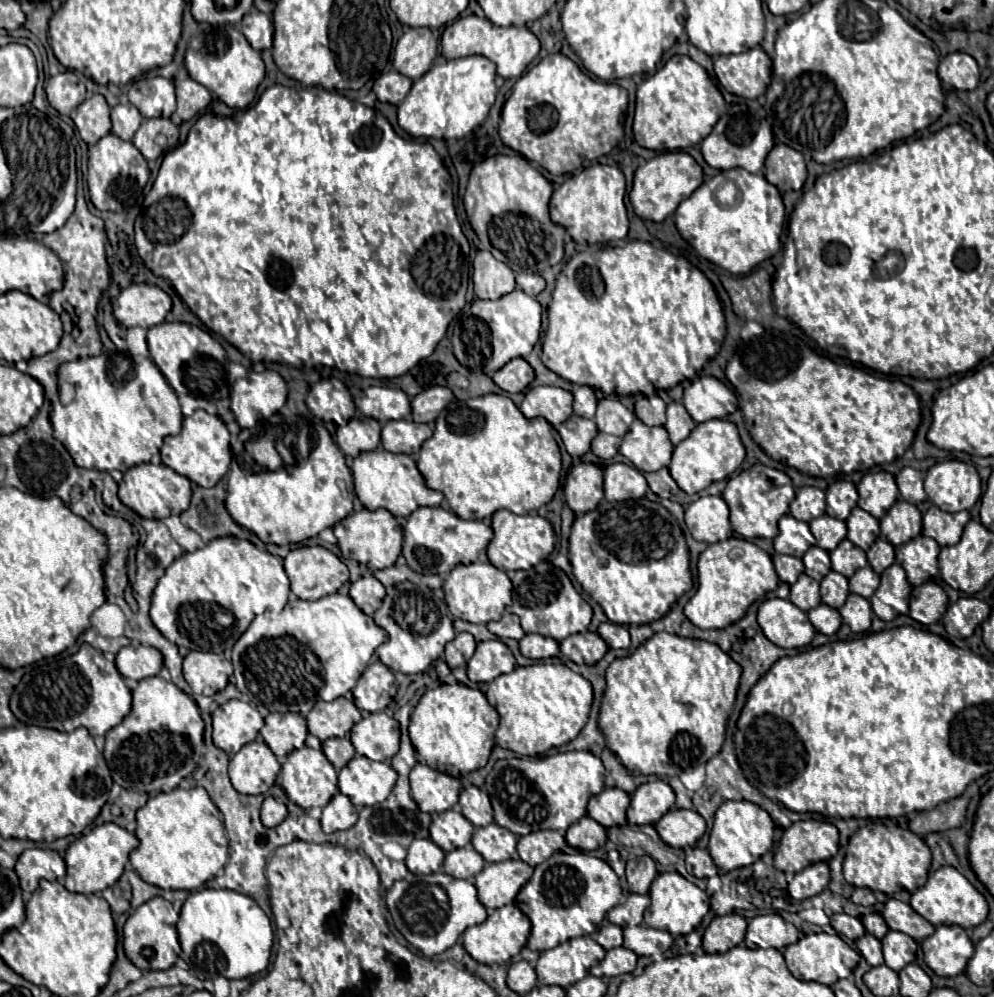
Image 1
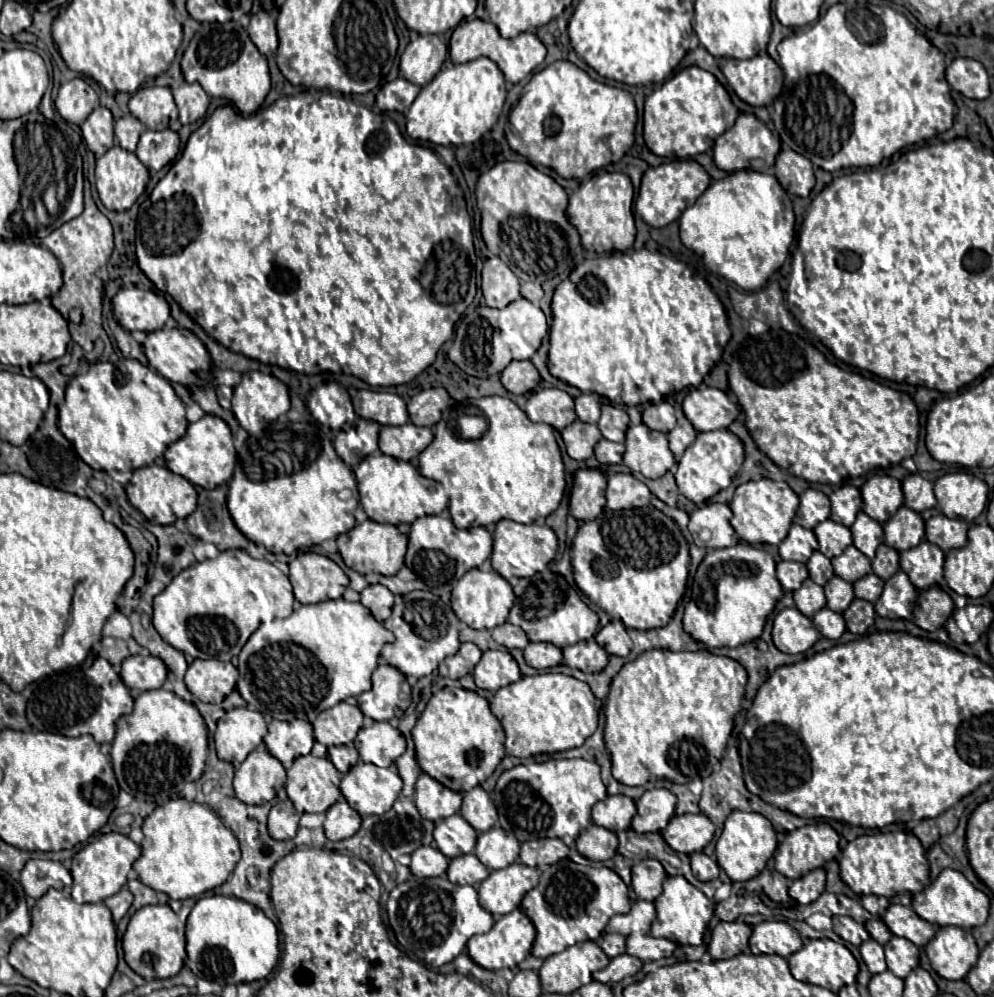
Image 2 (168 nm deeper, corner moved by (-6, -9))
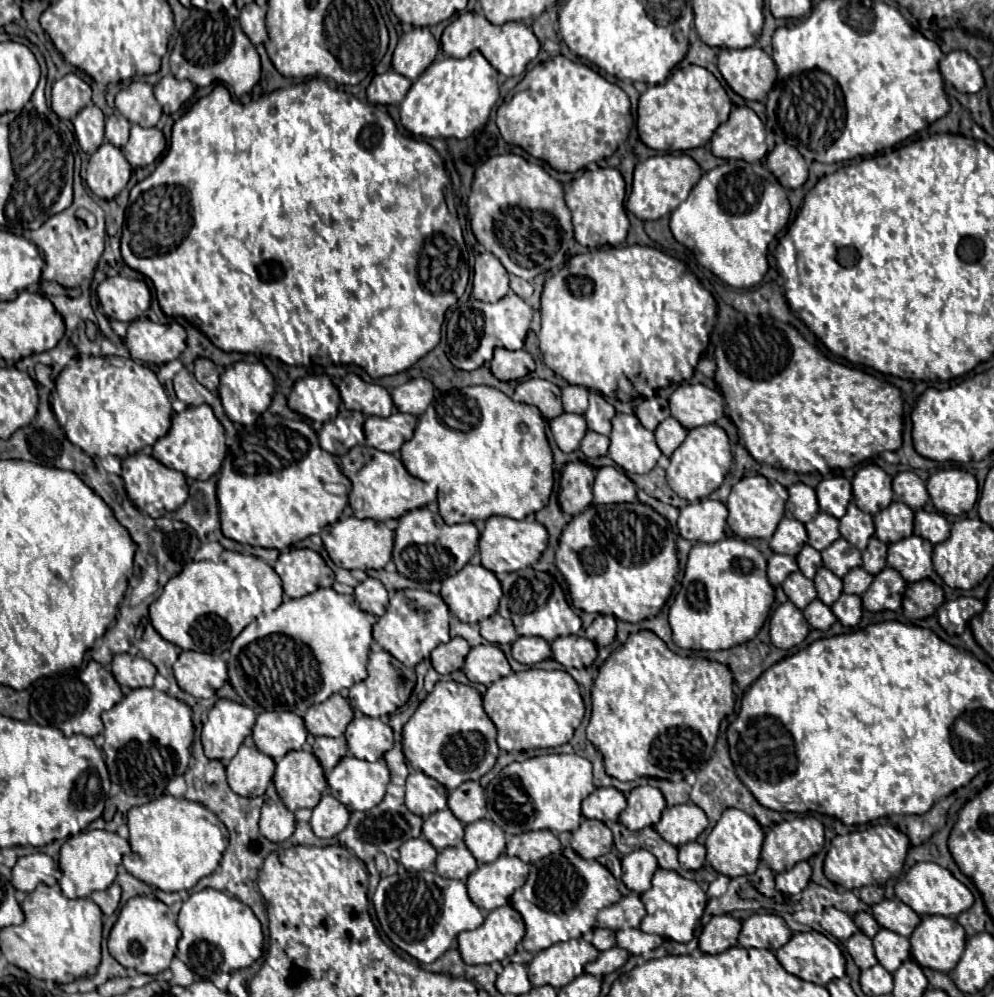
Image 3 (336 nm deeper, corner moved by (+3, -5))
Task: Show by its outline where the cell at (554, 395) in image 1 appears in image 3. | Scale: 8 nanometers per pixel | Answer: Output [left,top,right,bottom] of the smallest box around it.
[514,377,562,421]

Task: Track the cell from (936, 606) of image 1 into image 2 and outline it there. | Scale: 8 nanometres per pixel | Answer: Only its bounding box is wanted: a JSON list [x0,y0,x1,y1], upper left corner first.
[913,587,955,631]

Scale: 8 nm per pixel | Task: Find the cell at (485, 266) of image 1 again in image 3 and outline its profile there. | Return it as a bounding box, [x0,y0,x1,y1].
[472,253,510,303]

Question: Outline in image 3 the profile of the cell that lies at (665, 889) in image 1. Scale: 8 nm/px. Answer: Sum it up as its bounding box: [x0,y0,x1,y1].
[640,869,706,943]

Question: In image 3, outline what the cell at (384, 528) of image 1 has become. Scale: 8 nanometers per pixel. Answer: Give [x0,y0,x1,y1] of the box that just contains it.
[320,517,394,569]

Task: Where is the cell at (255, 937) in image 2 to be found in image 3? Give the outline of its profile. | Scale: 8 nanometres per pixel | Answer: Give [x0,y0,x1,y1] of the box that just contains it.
[177,889,264,979]

